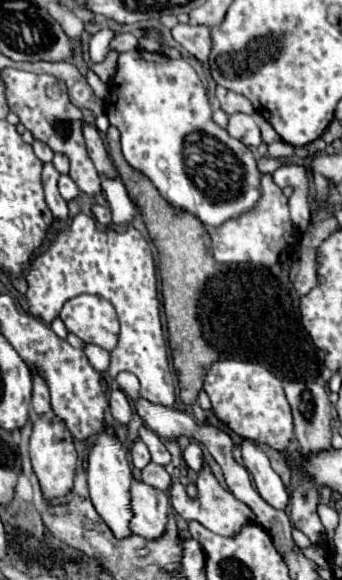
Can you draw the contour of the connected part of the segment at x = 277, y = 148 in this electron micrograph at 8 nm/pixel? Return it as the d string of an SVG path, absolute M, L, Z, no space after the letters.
M282 140L268 144L268 156L272 156L272 158L290 158L292 154L294 154L294 146L284 144Z

